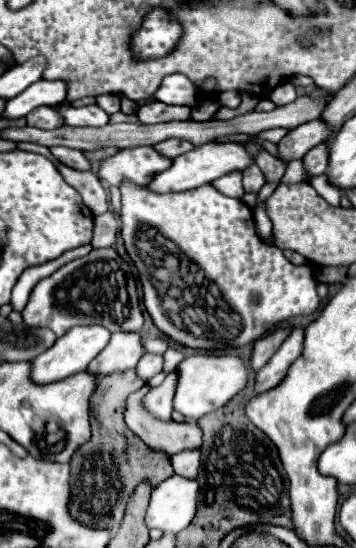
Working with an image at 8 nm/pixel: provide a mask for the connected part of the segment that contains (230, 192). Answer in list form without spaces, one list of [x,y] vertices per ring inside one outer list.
[[[231,172],[231,176],[221,176],[219,180],[213,180],[211,186],[219,188],[219,192],[223,192],[225,196],[231,196],[231,198],[241,198],[243,196],[243,186],[241,186],[241,174],[239,172]]]

